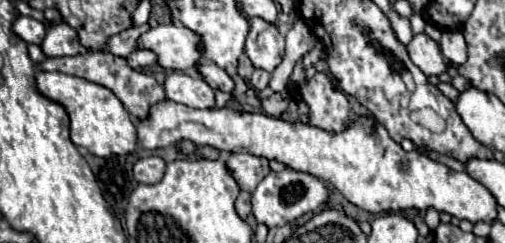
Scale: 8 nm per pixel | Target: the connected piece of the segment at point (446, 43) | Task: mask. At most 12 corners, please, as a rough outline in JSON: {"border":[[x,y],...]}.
{"border":[[459,30],[443,32],[441,50],[451,64],[467,62],[467,44]]}

